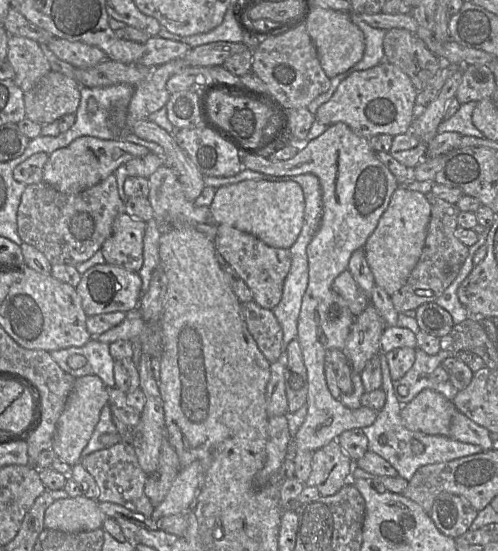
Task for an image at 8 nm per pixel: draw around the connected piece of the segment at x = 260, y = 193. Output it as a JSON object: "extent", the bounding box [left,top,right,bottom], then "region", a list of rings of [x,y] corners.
{"extent":[209,180,305,249],"region":[[[244,180],[217,188],[209,211],[216,224],[227,224],[249,233],[268,246],[290,249],[303,226],[305,199],[301,186],[294,181]]]}

